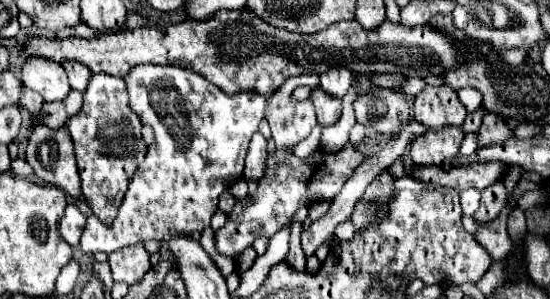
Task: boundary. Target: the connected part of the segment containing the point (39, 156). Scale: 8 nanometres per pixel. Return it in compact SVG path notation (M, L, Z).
M35 126L31 136L29 136L29 144L27 144L27 162L33 168L35 178L39 178L41 182L53 184L57 188L63 188L69 196L73 198L81 198L81 188L79 188L79 170L77 170L77 162L75 162L75 154L73 154L73 144L71 144L71 136L67 132L67 128L57 128L51 130L47 126Z

